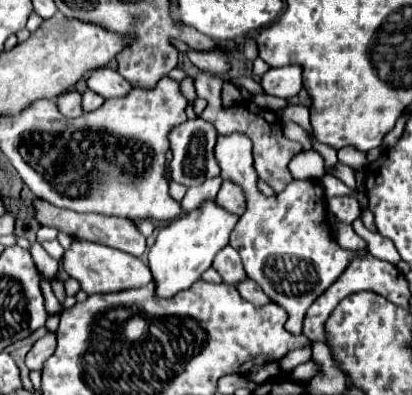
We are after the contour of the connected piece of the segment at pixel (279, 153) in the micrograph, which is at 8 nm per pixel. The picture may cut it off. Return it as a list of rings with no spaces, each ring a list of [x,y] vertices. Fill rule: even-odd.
[[[206,71],[196,73],[194,77],[194,85],[196,85],[196,95],[206,99],[208,105],[204,109],[204,113],[200,115],[204,121],[212,123],[214,129],[218,131],[218,135],[230,135],[230,133],[244,133],[250,141],[252,141],[252,155],[254,155],[254,169],[258,173],[260,179],[264,179],[274,193],[284,191],[284,187],[292,181],[292,175],[288,171],[288,163],[294,155],[302,153],[302,145],[298,141],[290,141],[284,137],[282,133],[282,121],[274,111],[262,109],[258,105],[254,105],[252,101],[242,101],[230,109],[222,107],[222,99],[218,93],[218,87],[224,85],[224,79],[220,75],[212,75]]]

